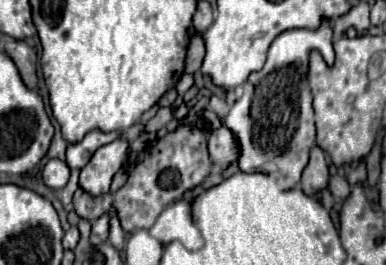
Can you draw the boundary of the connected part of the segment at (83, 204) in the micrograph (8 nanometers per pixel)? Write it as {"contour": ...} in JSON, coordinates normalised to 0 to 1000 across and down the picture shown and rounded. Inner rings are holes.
{"contour":[[[210,709],[194,725],[189,740],[189,777],[194,777],[194,800],[231,830],[231,838],[246,838],[251,823],[262,823],[282,777],[288,777],[288,740],[267,740],[267,747],[241,747],[236,732],[215,725]]]}

